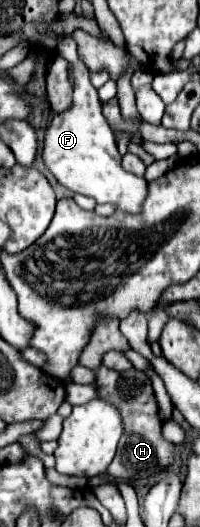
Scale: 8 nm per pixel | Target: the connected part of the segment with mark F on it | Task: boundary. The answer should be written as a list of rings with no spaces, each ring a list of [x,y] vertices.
[[[63,38],[57,44],[57,56],[69,62],[73,76],[73,106],[55,116],[47,128],[43,144],[45,166],[53,172],[57,182],[71,192],[91,196],[97,204],[113,204],[115,210],[123,214],[139,214],[149,192],[147,180],[123,170],[113,130],[101,114],[101,102],[91,84],[89,68],[77,52],[77,42],[73,38]]]

